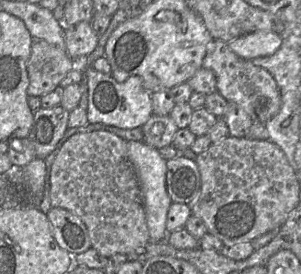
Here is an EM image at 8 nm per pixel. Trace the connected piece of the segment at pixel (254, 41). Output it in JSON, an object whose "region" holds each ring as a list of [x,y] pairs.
{"region":[[[255,31],[227,42],[239,57],[252,60],[273,55],[281,46],[282,38],[273,31]]]}

